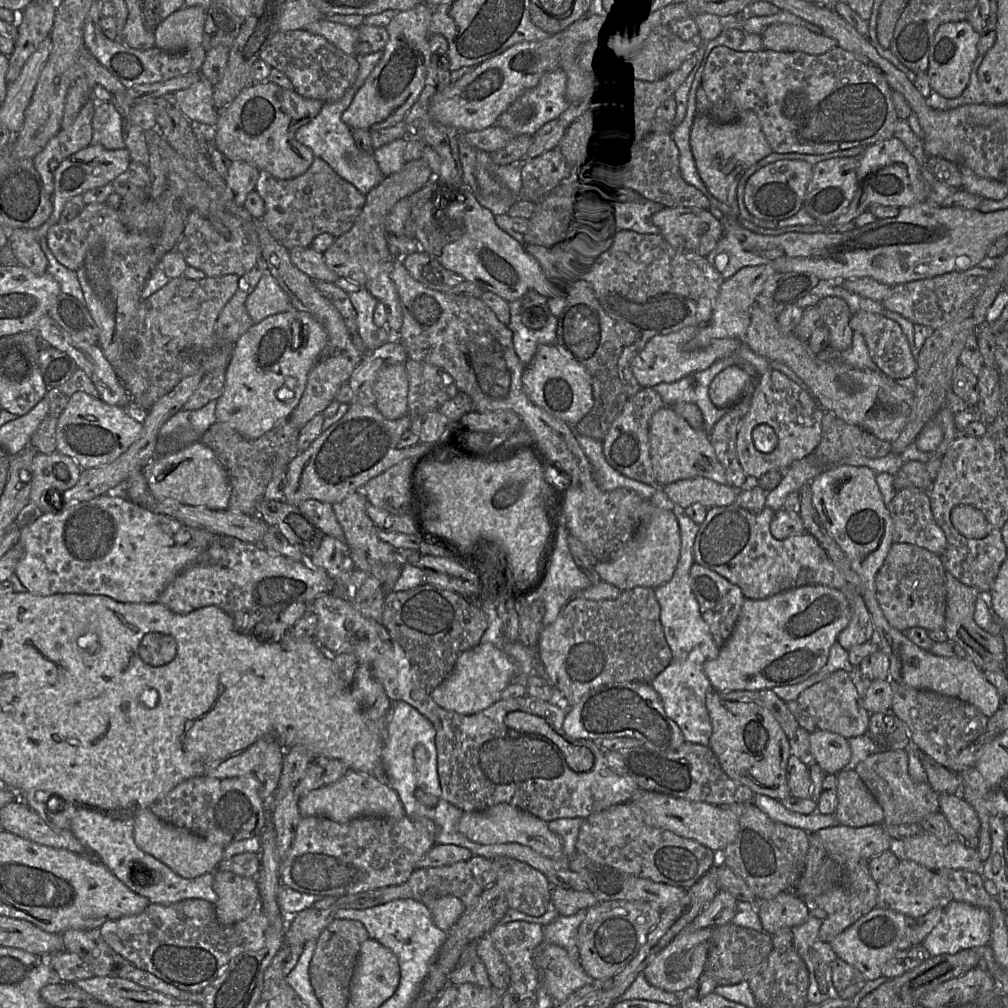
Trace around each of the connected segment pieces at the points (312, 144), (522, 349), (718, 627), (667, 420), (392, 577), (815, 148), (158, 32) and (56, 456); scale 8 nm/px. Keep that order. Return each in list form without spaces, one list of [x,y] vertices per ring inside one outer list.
[[[383,50],[364,56],[357,56],[359,71],[353,85],[336,102],[324,103],[320,113],[308,124],[300,127],[295,139],[309,147],[316,158],[327,162],[329,166],[344,180],[355,186],[363,195],[367,195],[383,180],[383,175],[375,161],[373,152],[365,152],[356,147],[352,130],[342,121],[342,114],[351,104],[353,97],[363,85],[370,73],[383,56]]]
[[[517,299],[508,303],[510,321],[507,326],[513,333],[514,350],[520,361],[527,366],[534,358],[539,345],[557,344],[557,319],[549,316],[548,323],[543,328],[530,329],[522,321],[521,301]]]
[[[695,562],[690,568],[690,585],[699,603],[702,617],[709,626],[716,646],[720,649],[735,627],[745,597],[737,585],[732,584],[717,572]]]
[[[662,407],[651,417],[649,424],[650,456],[657,485],[704,477],[719,484],[727,484],[724,467],[719,462],[710,435],[705,431],[692,428],[671,407]]]
[[[361,489],[349,494],[341,502],[332,504],[332,508],[337,521],[343,529],[343,541],[349,549],[354,567],[375,577],[384,593],[388,594],[392,592],[405,562],[396,548],[380,540],[376,535],[376,526],[366,512],[367,502],[366,496]]]
[[[720,46],[714,48],[704,57],[702,62],[703,70],[701,83],[696,92],[697,113],[707,114],[713,120],[720,123],[727,123],[736,120],[743,111],[753,111],[760,122],[766,141],[775,153],[827,154],[854,147],[867,147],[894,136],[899,118],[892,101],[893,89],[890,87],[885,77],[875,67],[864,64],[853,53],[840,47],[835,47],[822,55],[808,55],[802,52],[773,52],[768,50],[743,53]]]
[[[200,6],[183,7],[162,20],[154,30],[155,46],[183,52],[202,45],[207,11]]]
[[[37,452],[32,460],[31,507],[47,505],[47,496],[52,503],[54,495],[62,495],[77,484],[81,471],[74,459],[60,452]]]

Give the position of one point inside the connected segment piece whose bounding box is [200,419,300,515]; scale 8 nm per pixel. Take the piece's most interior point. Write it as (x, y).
(250, 464)

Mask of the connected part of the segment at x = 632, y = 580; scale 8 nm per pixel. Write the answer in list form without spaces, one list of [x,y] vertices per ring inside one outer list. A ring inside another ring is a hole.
[[[656,508],[647,521],[643,521],[634,536],[613,553],[608,561],[599,561],[594,569],[602,581],[621,591],[635,587],[657,588],[668,582],[676,569],[680,554],[680,530],[673,511]]]

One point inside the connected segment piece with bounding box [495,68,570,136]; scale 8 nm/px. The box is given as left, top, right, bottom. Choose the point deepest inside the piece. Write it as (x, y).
(545, 102)

